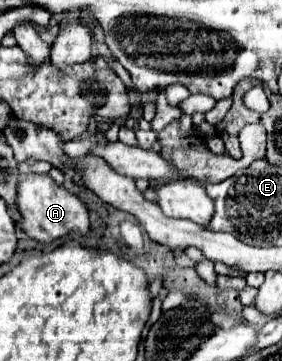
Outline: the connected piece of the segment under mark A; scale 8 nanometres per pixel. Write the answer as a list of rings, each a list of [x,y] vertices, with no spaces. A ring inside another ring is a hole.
[[[24,175],[18,185],[18,211],[22,215],[22,229],[26,235],[38,243],[50,245],[52,241],[68,235],[70,231],[80,231],[88,235],[90,219],[86,205],[64,187],[56,185],[48,175]]]

